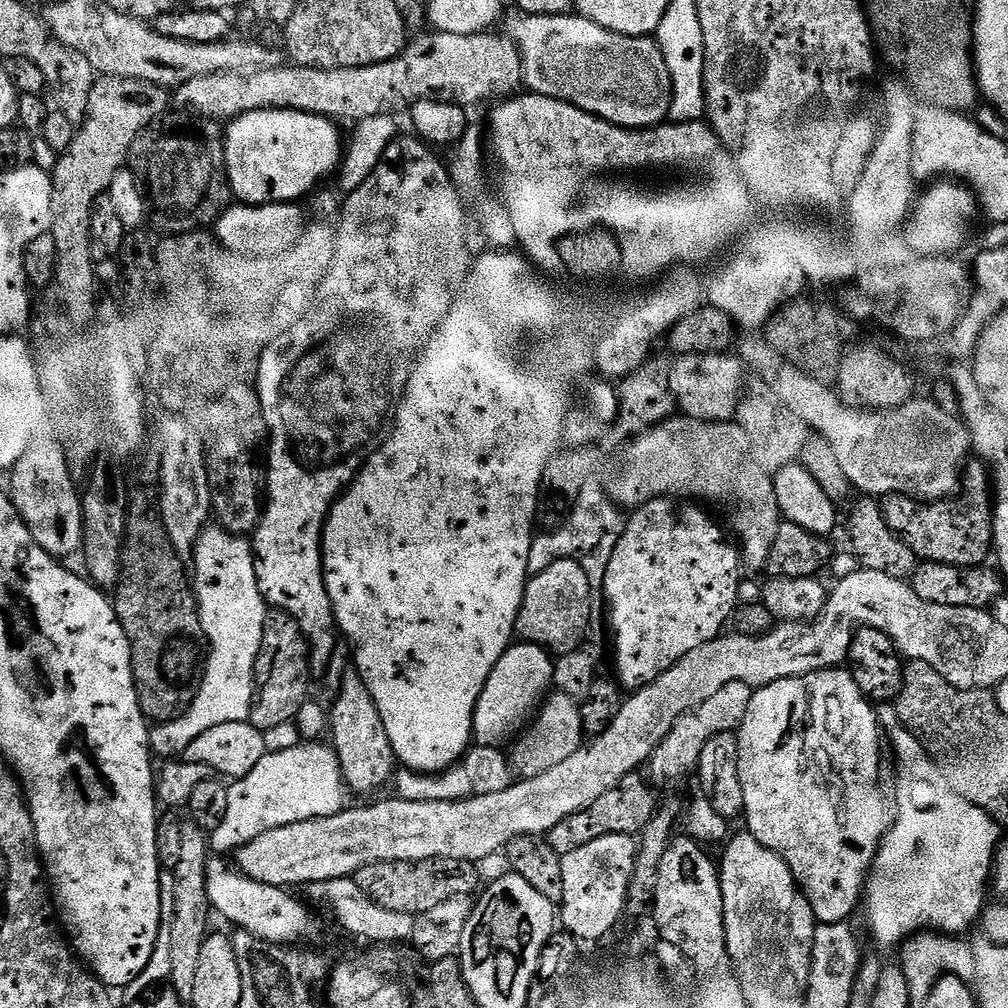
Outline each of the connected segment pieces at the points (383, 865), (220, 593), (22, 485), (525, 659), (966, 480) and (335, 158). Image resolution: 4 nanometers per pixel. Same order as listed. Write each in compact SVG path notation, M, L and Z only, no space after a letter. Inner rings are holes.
M434 858L422 862L374 862L362 866L354 879L362 894L378 902L378 906L417 917L426 910L434 910L434 906L442 906L442 902L450 902L452 898L471 897L471 892L481 887L480 872L476 868L479 867L473 861L458 858Z
M209 526L196 543L195 564L196 604L200 607L204 640L212 649L206 652L204 679L196 691L196 701L177 720L151 729L150 743L157 757L179 757L206 730L222 723L247 721L252 709L256 659L262 646L266 611L264 595L258 590L252 545L243 535L230 533L221 526Z
M37 442L11 469L10 495L16 512L24 519L30 534L51 556L65 558L81 551L84 543L84 509L82 496L70 478L64 451L59 443ZM77 488L77 492L76 492Z
M516 642L504 651L494 670L490 670L474 710L472 735L479 747L500 748L519 737L553 687L553 667L553 657L537 644Z
M972 462L967 465L966 475L962 480L962 494L957 495L955 498L919 504L910 496L883 497L884 517L890 526L890 530L894 530L896 536L901 536L906 542L906 546L910 546L912 553L919 557L921 561L930 564L953 564L955 568L978 568L987 561L984 560L987 556L989 559L994 548L992 539L994 504L989 497L988 500L984 497L984 484L986 488L985 469L979 463L976 463L977 465L975 463Z
M271 108L242 114L237 120L231 121L227 128L228 133L223 133L222 139L226 150L228 184L232 187L233 197L241 204L300 202L304 195L307 197L317 187L315 184L319 180L326 179L331 172L333 175L341 165L340 132L336 129L339 127L327 116Z

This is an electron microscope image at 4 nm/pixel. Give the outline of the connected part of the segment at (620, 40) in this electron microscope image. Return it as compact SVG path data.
M516 14L506 32L520 47L529 93L564 100L620 128L654 128L668 120L672 79L652 36L611 32L579 14Z

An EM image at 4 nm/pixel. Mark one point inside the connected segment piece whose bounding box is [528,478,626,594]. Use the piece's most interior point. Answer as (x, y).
(589, 536)

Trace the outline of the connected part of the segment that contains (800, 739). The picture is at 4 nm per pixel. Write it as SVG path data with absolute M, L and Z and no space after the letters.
M843 667L827 668L821 672L811 672L805 676L799 676L798 678L786 678L782 682L774 682L773 684L767 684L765 688L757 688L752 693L750 698L750 710L746 710L746 718L740 723L738 729L738 737L740 741L740 776L742 782L742 793L745 794L745 806L743 811L743 819L748 819L746 824L747 831L754 834L754 838L758 838L758 842L762 842L762 846L766 846L770 850L774 850L774 854L778 854L786 862L786 866L790 866L790 870L794 874L797 884L800 885L800 891L803 892L804 897L810 902L810 906L814 910L817 921L821 924L842 924L849 918L848 915L855 910L856 907L861 907L862 897L866 892L866 881L872 870L872 863L876 861L876 851L880 848L880 843L884 841L884 835L892 829L893 824L896 823L896 785L891 775L884 776L884 752L886 756L886 740L882 735L882 729L880 727L880 717L877 709L874 707L873 701L862 694L862 690L858 686L858 682L852 677L851 671L845 670Z

